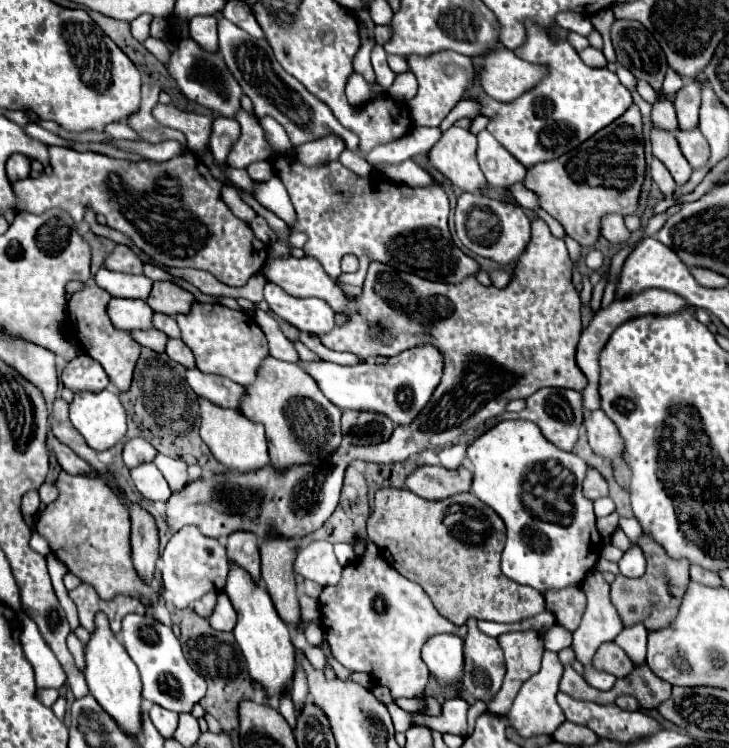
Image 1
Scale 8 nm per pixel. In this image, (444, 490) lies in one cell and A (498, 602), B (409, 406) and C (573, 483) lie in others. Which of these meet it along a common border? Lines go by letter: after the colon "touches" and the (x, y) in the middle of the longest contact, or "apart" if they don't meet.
A: touches (434, 500)
B: apart
C: touches (472, 478)

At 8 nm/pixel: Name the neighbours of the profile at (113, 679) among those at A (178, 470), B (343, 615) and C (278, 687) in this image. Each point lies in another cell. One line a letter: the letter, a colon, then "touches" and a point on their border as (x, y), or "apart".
A: apart
B: apart
C: apart

